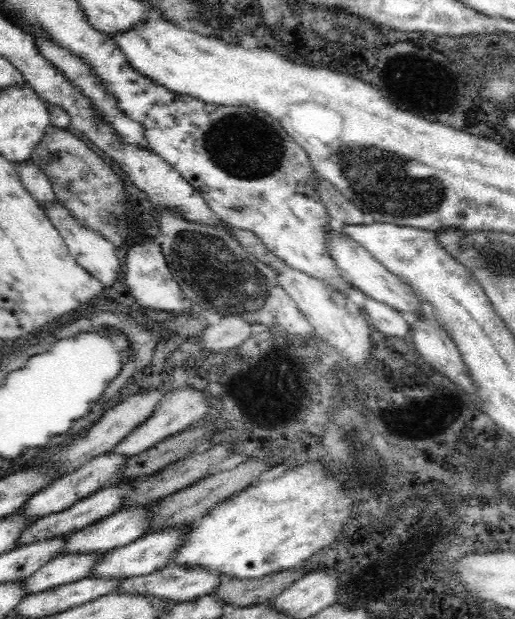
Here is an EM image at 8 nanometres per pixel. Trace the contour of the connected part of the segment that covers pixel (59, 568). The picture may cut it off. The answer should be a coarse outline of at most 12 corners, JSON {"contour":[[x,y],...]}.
{"contour":[[105,551],[61,553],[24,579],[26,593],[91,575]]}

